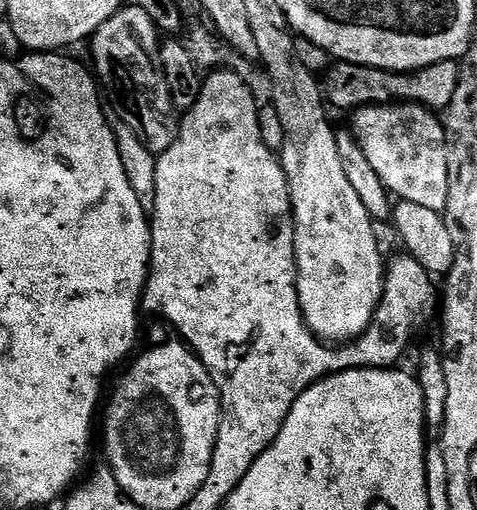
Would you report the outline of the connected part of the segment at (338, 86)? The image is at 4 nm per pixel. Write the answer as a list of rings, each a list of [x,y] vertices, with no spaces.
[[[452,60],[438,62],[429,68],[409,74],[394,74],[388,70],[336,61],[325,74],[325,98],[332,107],[335,105],[337,109],[348,110],[348,112],[354,112],[361,106],[393,102],[418,102],[421,106],[443,112],[453,100],[453,92],[457,92],[460,69],[460,63]]]

